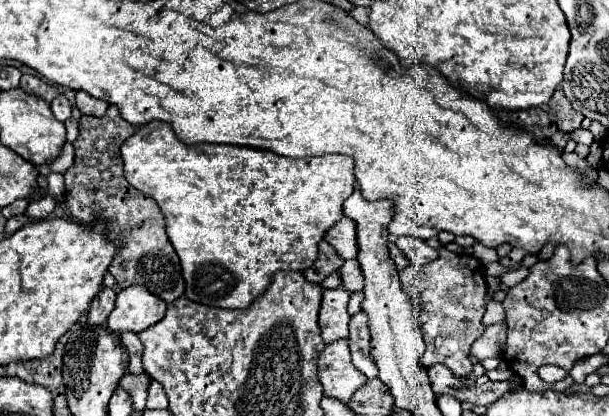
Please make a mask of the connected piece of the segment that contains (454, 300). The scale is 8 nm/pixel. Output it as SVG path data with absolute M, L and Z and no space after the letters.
M447 247L439 249L439 257L425 265L407 265L399 271L401 287L411 297L415 309L415 321L423 333L425 351L421 355L421 365L441 364L448 367L456 376L468 377L473 364L470 351L473 341L485 331L481 319L485 313L485 277L479 259L469 255L455 255Z

